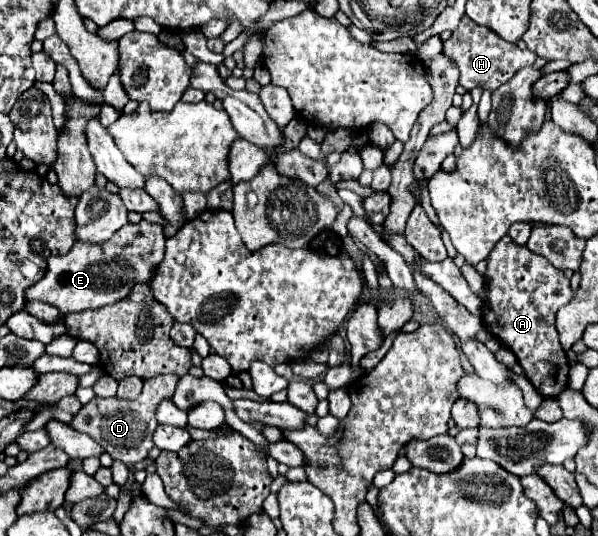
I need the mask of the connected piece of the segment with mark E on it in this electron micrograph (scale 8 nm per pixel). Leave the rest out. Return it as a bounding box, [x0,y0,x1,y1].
[26,220,166,314]

